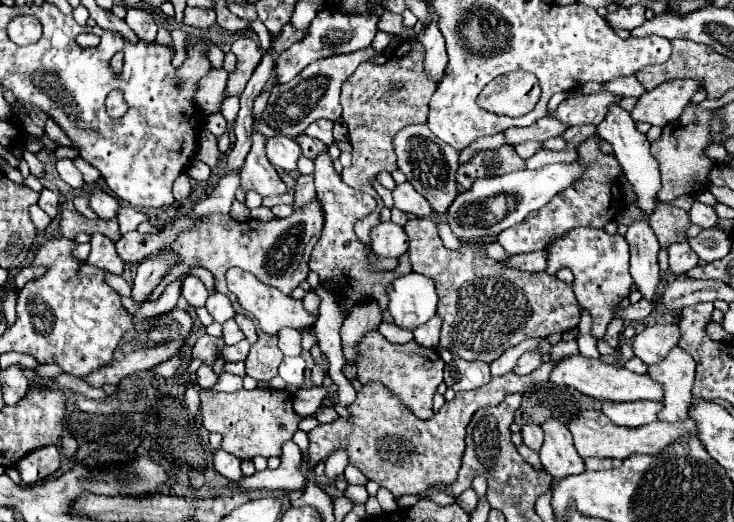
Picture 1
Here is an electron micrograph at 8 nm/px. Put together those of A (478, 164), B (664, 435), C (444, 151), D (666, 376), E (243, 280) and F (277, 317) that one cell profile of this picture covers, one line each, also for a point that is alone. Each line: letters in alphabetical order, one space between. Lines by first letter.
A
B
C
D
E F

